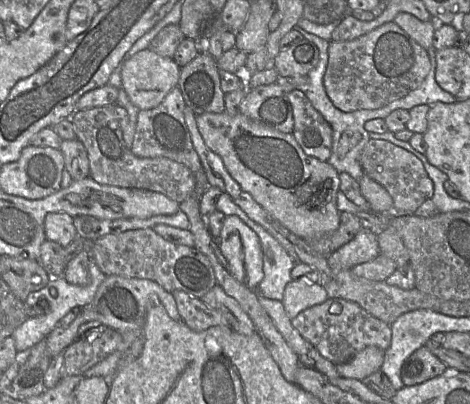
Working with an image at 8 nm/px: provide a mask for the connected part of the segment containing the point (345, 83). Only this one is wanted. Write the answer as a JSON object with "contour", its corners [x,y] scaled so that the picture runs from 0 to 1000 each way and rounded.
{"contour":[[[838,54],[740,101],[702,101],[687,208],[713,265],[749,277],[806,270],[887,220],[917,156],[909,124]]]}

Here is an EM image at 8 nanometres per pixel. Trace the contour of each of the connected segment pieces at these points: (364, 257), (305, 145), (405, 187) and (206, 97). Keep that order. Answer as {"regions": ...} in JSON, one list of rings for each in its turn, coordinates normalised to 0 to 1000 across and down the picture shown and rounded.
{"regions":[[[[770,559],[743,599],[696,634],[696,646],[709,668],[738,668],[804,631],[809,616],[802,579]]],[[[638,220],[613,230],[626,312],[621,334],[655,386],[698,399],[706,379],[706,314]]],[[[787,344],[764,386],[774,431],[821,465],[836,493],[836,512],[826,532],[862,535],[881,530],[909,493],[919,490],[923,455],[898,399],[874,376],[823,347]]],[[[438,126],[385,166],[377,215],[385,223],[394,260],[415,285],[438,277],[470,280],[479,272],[462,149]]]]}

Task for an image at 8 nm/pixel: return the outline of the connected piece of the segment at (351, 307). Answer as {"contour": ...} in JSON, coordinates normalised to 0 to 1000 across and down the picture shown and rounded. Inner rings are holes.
{"contour":[[[698,738],[683,752],[645,767],[619,790],[619,802],[711,903],[740,896],[762,871],[785,856],[800,856],[819,869],[832,851],[830,804],[791,782],[760,750],[728,738]]]}

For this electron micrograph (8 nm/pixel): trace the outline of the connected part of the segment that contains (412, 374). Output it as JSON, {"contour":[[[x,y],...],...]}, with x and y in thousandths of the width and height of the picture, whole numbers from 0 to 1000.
{"contour":[[[900,856],[879,871],[857,899],[853,941],[860,955],[870,958],[940,931],[949,918],[949,903]]]}

